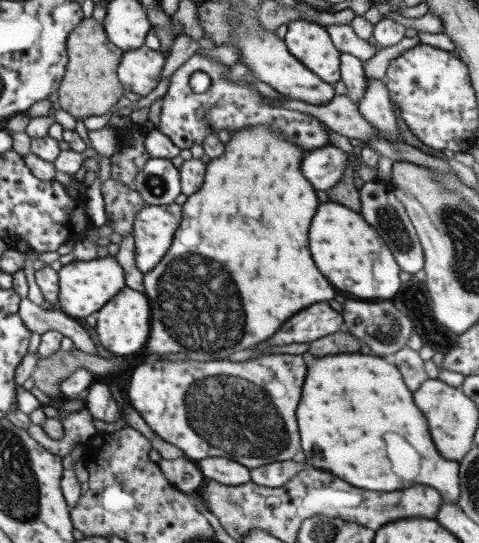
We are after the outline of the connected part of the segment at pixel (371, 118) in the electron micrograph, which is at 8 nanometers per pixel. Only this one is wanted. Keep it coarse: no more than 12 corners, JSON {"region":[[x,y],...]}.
{"region":[[372,78],[357,104],[376,130],[403,142],[387,86]]}

